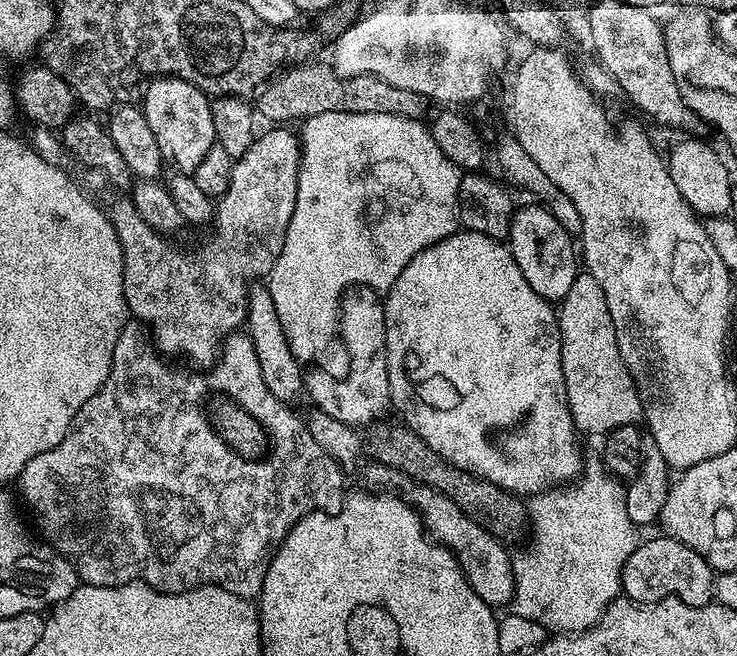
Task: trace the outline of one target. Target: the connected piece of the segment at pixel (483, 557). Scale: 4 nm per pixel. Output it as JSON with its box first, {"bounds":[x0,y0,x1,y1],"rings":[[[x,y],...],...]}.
{"bounds":[364,462,516,610],"rings":[[[368,462],[364,468],[364,480],[368,483],[365,485],[372,490],[391,488],[398,490],[406,503],[411,504],[420,513],[420,520],[424,524],[425,531],[430,533],[437,544],[441,544],[442,547],[452,552],[462,574],[470,582],[474,594],[478,594],[478,598],[482,598],[482,602],[486,602],[489,608],[500,610],[503,604],[504,607],[511,605],[516,583],[512,573],[512,556],[504,549],[507,548],[505,541],[482,530],[482,526],[478,526],[474,518],[458,510],[458,506],[454,506],[454,502],[450,502],[446,494],[435,492],[433,488],[425,484],[418,484],[390,466]]]}

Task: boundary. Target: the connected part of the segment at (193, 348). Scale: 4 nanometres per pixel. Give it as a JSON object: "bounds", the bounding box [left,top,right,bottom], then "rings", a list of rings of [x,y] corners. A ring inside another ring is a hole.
{"bounds":[106,126,300,367],"rings":[[[284,126],[268,129],[269,132],[261,131],[253,140],[250,150],[246,150],[246,154],[233,163],[230,186],[214,204],[210,225],[212,236],[206,237],[197,248],[179,248],[168,241],[165,233],[154,231],[150,222],[138,214],[131,195],[114,194],[116,196],[106,203],[108,221],[116,228],[118,242],[122,246],[122,290],[128,312],[136,315],[133,317],[150,329],[151,339],[161,354],[184,356],[200,366],[211,367],[217,361],[228,336],[245,327],[250,285],[275,269],[278,254],[286,242],[286,230],[290,226],[298,194],[300,137],[295,131],[287,132],[288,128]]]}

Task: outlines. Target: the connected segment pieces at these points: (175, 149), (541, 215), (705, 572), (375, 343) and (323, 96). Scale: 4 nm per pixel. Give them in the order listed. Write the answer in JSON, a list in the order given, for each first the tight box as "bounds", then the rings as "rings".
[{"bounds":[142,76,216,174],"rings":[[[162,76],[153,79],[143,89],[142,109],[158,142],[163,163],[168,166],[173,164],[171,167],[177,172],[191,174],[198,170],[198,162],[206,158],[206,150],[216,143],[209,97],[190,82],[179,80],[176,76]]]},{"bounds":[506,203,578,302],"rings":[[[530,203],[525,208],[517,207],[513,211],[506,243],[512,251],[514,262],[518,262],[518,270],[522,270],[522,275],[533,290],[550,302],[561,302],[569,293],[578,273],[578,248],[574,237],[562,228],[544,204]]]},{"bounds":[620,534,714,606],"rings":[[[657,534],[653,540],[645,539],[626,558],[626,566],[620,579],[622,592],[637,604],[654,604],[657,600],[681,600],[690,606],[702,606],[714,600],[714,570],[690,546],[674,538]]]},{"bounds":[306,286,392,426],"rings":[[[353,286],[343,293],[340,302],[339,339],[344,339],[344,348],[348,351],[348,377],[339,380],[328,372],[312,372],[306,376],[306,396],[316,403],[319,411],[330,418],[338,418],[338,422],[353,426],[371,426],[381,419],[384,411],[389,411],[392,395],[390,394],[390,378],[386,364],[386,322],[381,293],[372,288]]]},{"bounds":[256,61,432,124],"rings":[[[314,61],[283,69],[259,91],[256,112],[263,121],[266,119],[270,124],[288,124],[290,120],[305,120],[318,114],[336,112],[394,114],[421,121],[432,106],[428,96],[418,94],[417,91],[390,86],[373,75],[342,77],[329,63]]]}]

